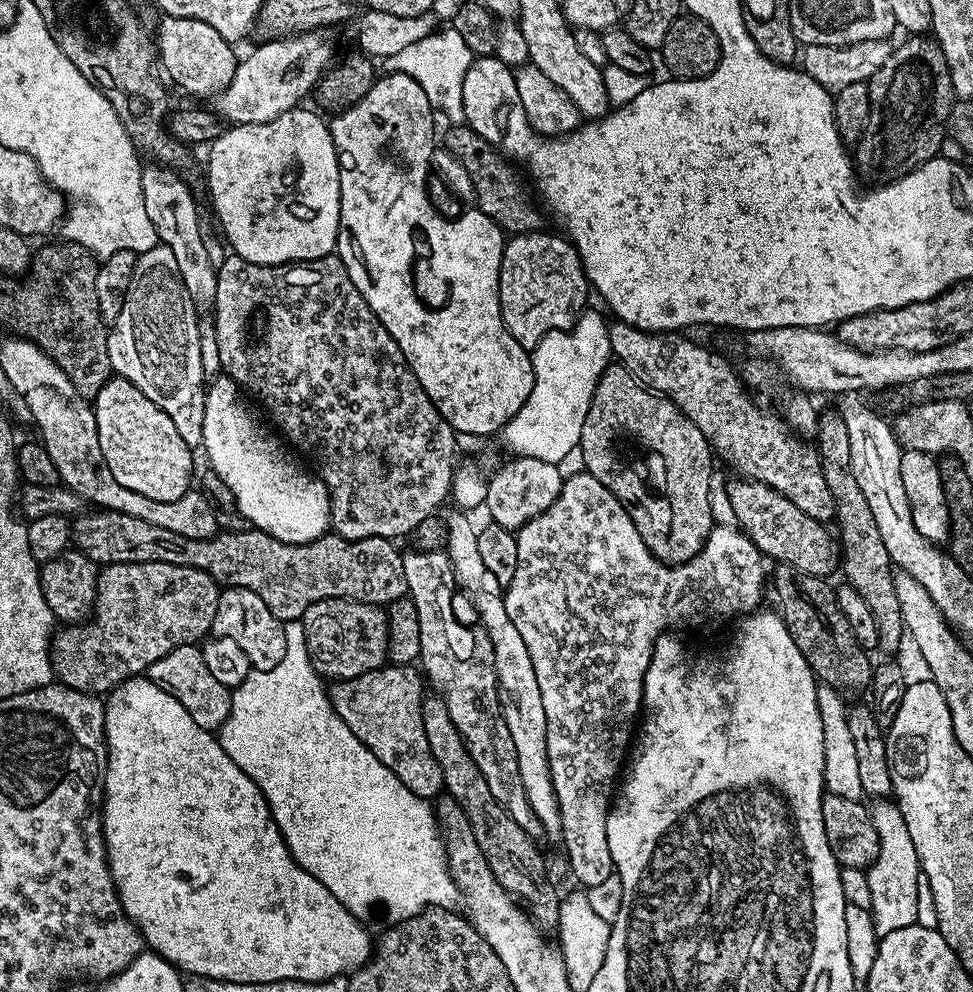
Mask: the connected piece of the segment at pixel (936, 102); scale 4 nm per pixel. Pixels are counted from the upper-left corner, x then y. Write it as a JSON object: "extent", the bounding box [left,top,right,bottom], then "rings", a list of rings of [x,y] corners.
{"extent":[854,34,954,182],"rings":[[[912,34],[905,44],[896,44],[890,58],[882,62],[871,80],[867,81],[870,90],[870,122],[861,134],[854,148],[854,164],[861,177],[869,176],[872,182],[891,182],[911,172],[926,160],[940,156],[940,147],[946,137],[948,115],[954,103],[954,93],[950,82],[950,70],[935,39],[924,34]]]}

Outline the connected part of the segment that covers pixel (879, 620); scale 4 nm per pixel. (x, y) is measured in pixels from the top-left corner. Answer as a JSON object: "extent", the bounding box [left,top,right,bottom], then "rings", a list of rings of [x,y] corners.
{"extent":[814,411,906,654],"rings":[[[839,411],[819,413],[814,440],[818,445],[826,486],[830,486],[836,507],[834,524],[840,527],[838,544],[842,549],[843,579],[858,590],[858,594],[862,594],[862,602],[870,606],[874,623],[878,626],[879,651],[896,654],[892,652],[898,651],[900,643],[906,640],[906,629],[898,606],[898,590],[894,590],[894,565],[882,542],[882,534],[878,534],[878,522],[874,522],[874,514],[870,514],[870,505],[858,486],[858,478],[854,478],[854,466],[850,466],[850,434]]]}

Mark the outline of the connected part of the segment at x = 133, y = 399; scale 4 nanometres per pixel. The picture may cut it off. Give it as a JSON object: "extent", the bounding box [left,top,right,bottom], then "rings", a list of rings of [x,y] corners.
{"extent":[94,378,193,502],"rings":[[[113,378],[98,390],[94,398],[96,425],[98,426],[98,446],[102,450],[104,464],[114,474],[118,486],[146,494],[154,502],[178,502],[193,487],[193,449],[182,442],[178,426],[158,405],[150,402],[138,386],[128,380]]]}

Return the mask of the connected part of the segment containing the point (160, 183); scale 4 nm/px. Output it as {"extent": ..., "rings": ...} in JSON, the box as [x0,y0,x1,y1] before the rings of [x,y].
{"extent":[140,162,217,312],"rings":[[[156,162],[148,165],[141,169],[140,181],[146,214],[154,225],[156,239],[173,251],[192,307],[198,312],[211,311],[217,300],[216,266],[210,262],[206,244],[202,241],[201,215],[196,200],[189,186],[181,179],[183,177],[174,168]]]}

